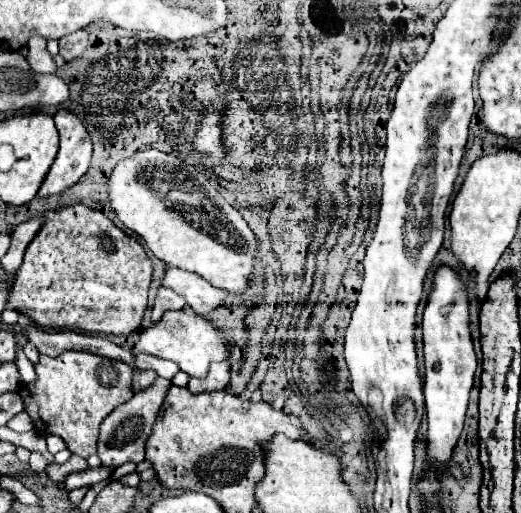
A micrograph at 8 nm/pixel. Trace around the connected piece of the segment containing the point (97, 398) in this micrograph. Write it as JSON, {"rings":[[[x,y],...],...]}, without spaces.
{"rings":[[[70,350],[62,352],[58,358],[40,356],[40,362],[36,364],[36,374],[38,380],[34,384],[24,384],[20,388],[26,412],[30,414],[40,434],[60,436],[66,442],[68,450],[82,458],[96,454],[98,428],[102,420],[116,406],[134,396],[134,366],[108,360],[104,356],[94,356],[90,352]]]}

